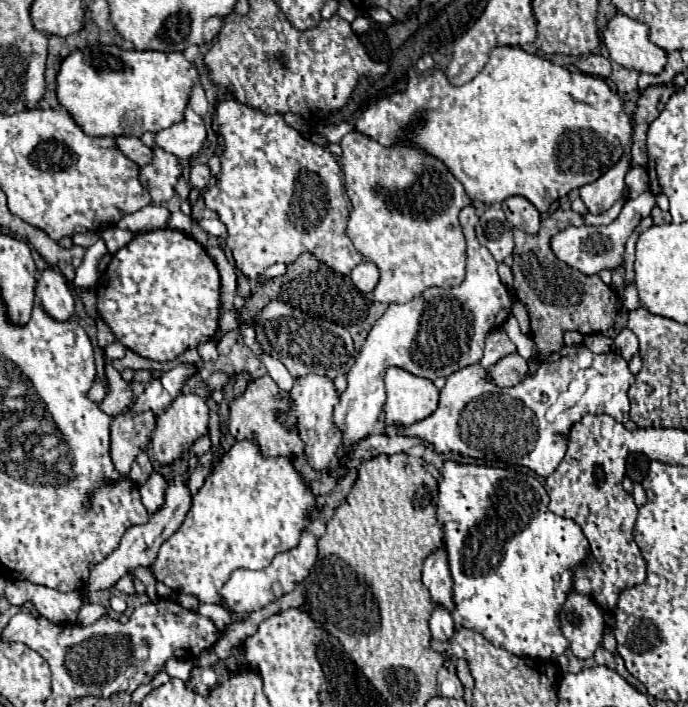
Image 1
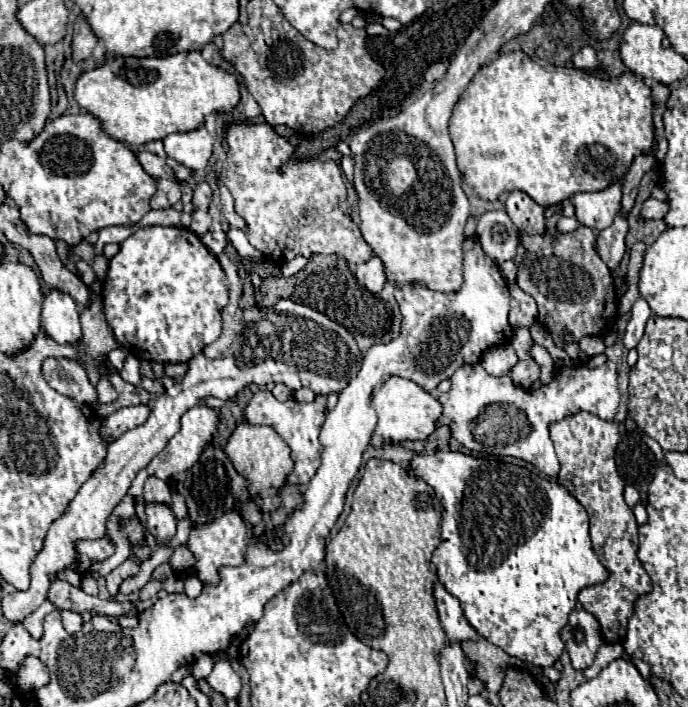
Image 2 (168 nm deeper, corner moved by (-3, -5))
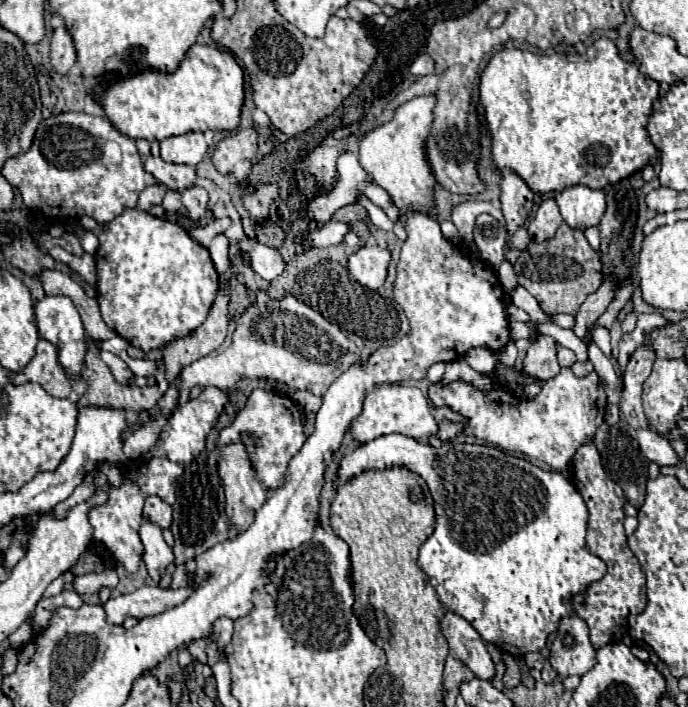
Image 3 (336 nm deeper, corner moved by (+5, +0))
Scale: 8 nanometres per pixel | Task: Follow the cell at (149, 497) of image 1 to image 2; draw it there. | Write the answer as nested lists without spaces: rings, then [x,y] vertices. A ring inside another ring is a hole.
[[[146,503],[146,517],[146,527],[158,543],[168,543],[176,535],[176,517],[166,503]]]

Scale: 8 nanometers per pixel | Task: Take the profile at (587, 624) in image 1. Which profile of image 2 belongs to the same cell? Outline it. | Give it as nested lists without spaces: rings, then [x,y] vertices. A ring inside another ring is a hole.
[[[582,607],[570,613],[568,623],[560,631],[560,635],[562,635],[562,641],[566,643],[574,669],[580,669],[580,671],[588,669],[594,663],[596,651],[604,643],[596,617],[588,615],[588,611],[584,611]]]

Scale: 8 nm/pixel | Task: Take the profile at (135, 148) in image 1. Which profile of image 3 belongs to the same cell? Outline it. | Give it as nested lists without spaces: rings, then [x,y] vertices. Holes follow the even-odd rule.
[[[146,158],[144,160],[144,168],[146,172],[150,172],[158,182],[166,184],[172,190],[186,190],[190,186],[194,186],[196,182],[196,168],[194,166],[186,166],[186,164],[170,164],[164,162],[162,158]]]

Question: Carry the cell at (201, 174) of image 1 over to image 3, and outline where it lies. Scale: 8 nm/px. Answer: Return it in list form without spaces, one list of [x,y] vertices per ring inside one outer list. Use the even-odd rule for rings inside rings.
[[[192,186],[182,192],[182,214],[190,220],[200,220],[206,214],[206,204],[208,204],[208,194],[200,186]]]

